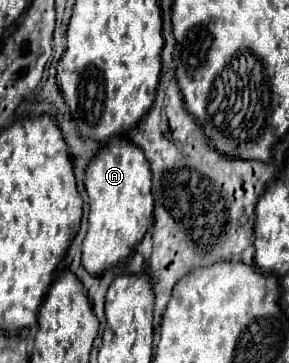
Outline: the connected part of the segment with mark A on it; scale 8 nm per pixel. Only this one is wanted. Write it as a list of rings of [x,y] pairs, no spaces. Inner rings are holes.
[[[113,137],[101,151],[99,155],[89,163],[87,167],[87,177],[85,177],[85,189],[89,195],[89,231],[83,241],[83,267],[99,277],[107,269],[127,263],[135,247],[141,243],[145,237],[151,221],[153,221],[153,193],[151,193],[151,169],[149,163],[139,151],[137,145],[129,143],[125,137]]]

